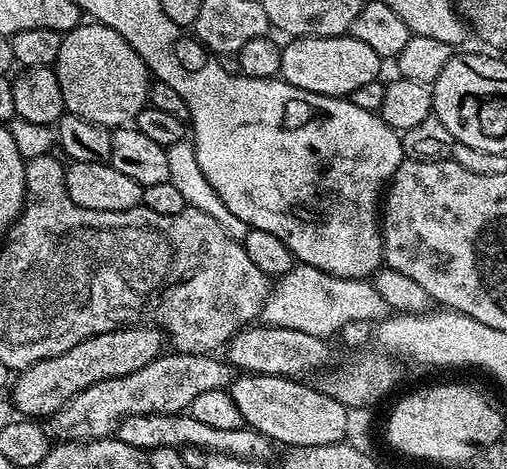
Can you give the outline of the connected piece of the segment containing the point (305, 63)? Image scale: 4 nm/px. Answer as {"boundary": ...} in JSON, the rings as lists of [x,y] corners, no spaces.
{"boundary":[[[352,35],[299,36],[282,44],[280,76],[287,84],[321,96],[349,97],[356,86],[379,79],[383,57]]]}

